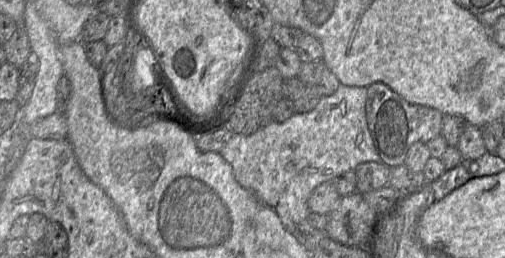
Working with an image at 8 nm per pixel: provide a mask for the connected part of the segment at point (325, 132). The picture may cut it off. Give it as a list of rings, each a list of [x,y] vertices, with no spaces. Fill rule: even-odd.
[[[340,84],[336,92],[322,96],[317,106],[306,113],[295,113],[284,122],[271,121],[253,134],[234,133],[219,152],[231,164],[238,183],[252,192],[263,204],[271,207],[291,234],[310,214],[308,199],[320,184],[354,171],[365,162],[381,162],[366,120],[367,87]]]

